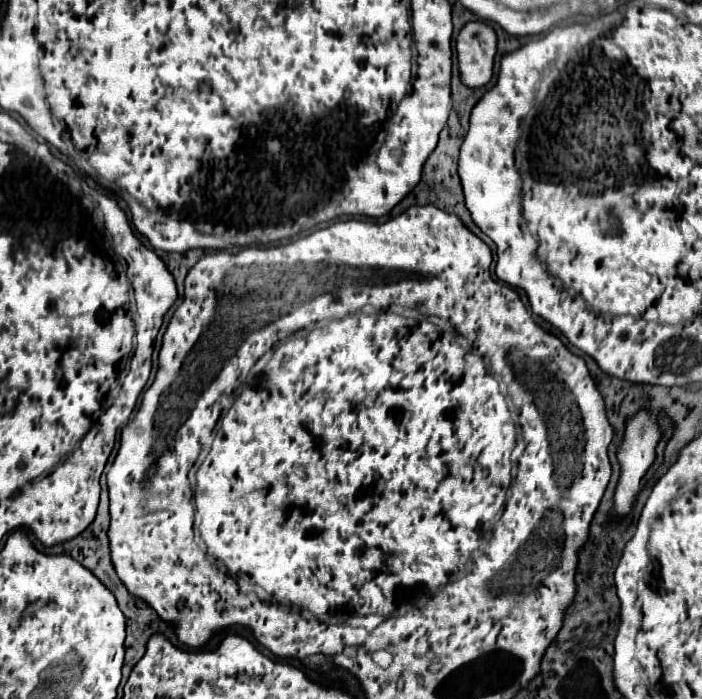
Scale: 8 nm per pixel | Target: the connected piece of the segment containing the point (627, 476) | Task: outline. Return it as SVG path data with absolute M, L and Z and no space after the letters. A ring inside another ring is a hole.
M641 410L637 416L633 416L627 422L625 442L621 444L621 448L617 452L617 458L621 462L621 478L619 478L619 486L617 486L617 494L615 494L615 514L617 516L625 516L625 514L631 512L635 494L641 489L641 478L643 478L643 474L647 472L647 468L651 466L651 462L655 458L655 446L657 446L659 438L661 438L661 434L659 434L657 420L649 412Z

